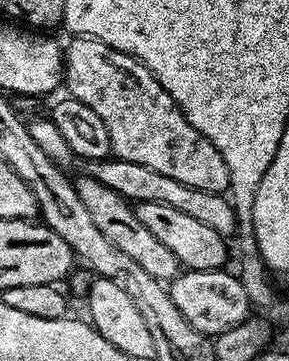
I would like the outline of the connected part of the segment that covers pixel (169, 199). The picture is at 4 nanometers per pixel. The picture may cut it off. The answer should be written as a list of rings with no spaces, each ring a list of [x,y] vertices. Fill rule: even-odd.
[[[51,118],[31,120],[28,123],[34,141],[38,147],[42,148],[55,166],[64,172],[71,172],[72,169],[77,176],[96,178],[100,183],[105,183],[120,197],[130,203],[162,203],[166,207],[174,207],[174,211],[182,211],[182,215],[190,215],[198,219],[205,227],[211,227],[213,231],[218,231],[218,235],[224,238],[231,238],[231,233],[235,231],[238,218],[236,209],[231,200],[224,193],[207,193],[198,187],[186,187],[186,183],[178,183],[178,179],[170,179],[167,175],[162,175],[150,167],[142,167],[138,163],[129,163],[126,160],[107,157],[102,160],[87,160],[84,157],[76,156],[66,139],[58,132],[58,127],[54,126]]]

